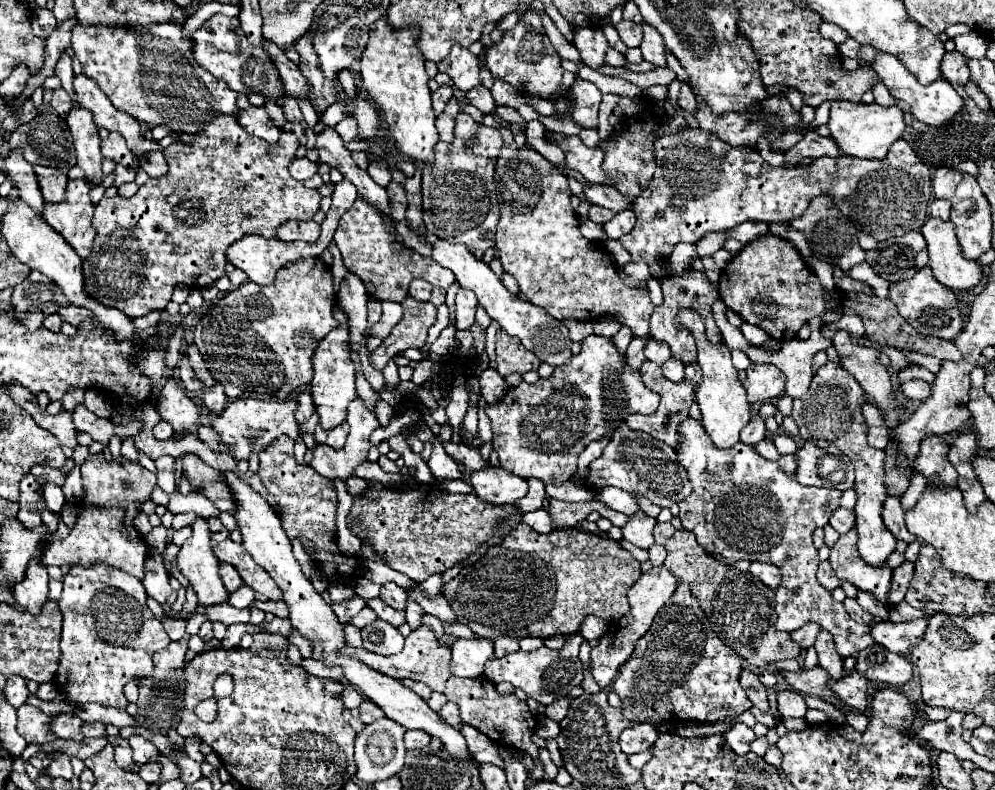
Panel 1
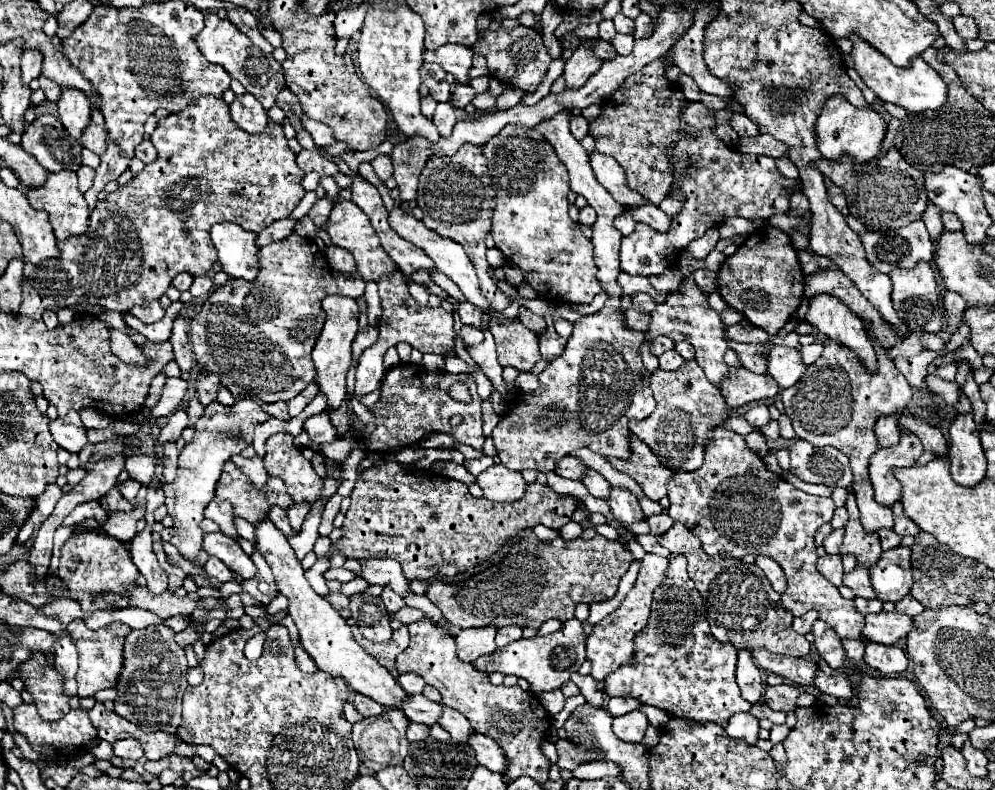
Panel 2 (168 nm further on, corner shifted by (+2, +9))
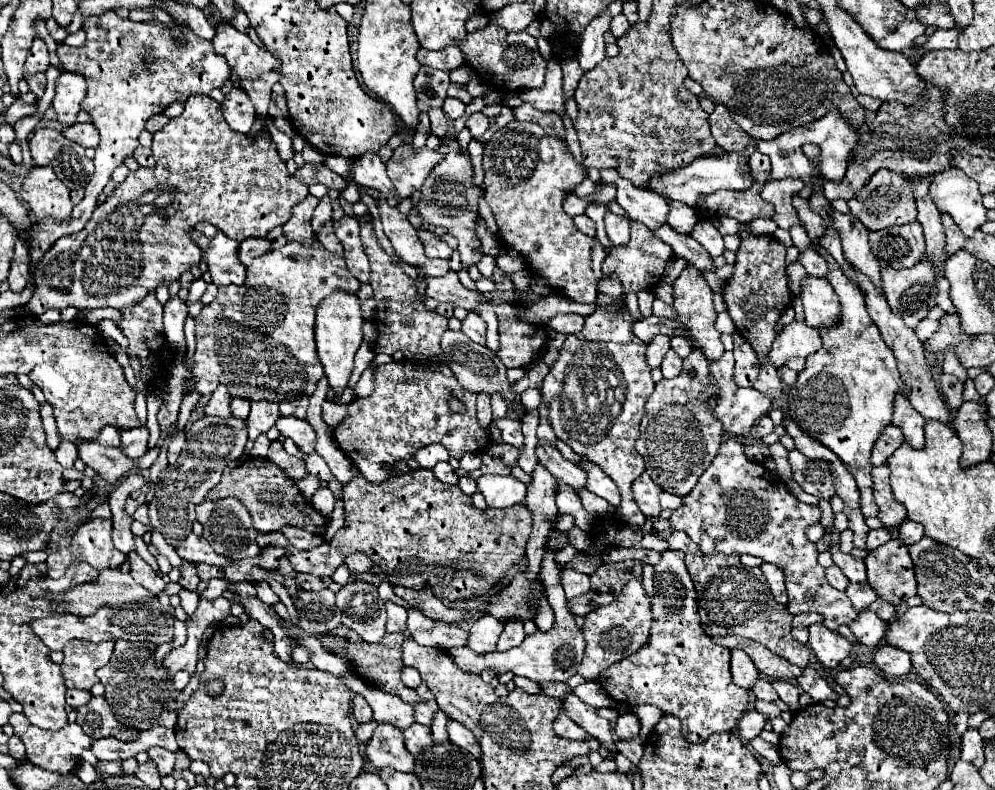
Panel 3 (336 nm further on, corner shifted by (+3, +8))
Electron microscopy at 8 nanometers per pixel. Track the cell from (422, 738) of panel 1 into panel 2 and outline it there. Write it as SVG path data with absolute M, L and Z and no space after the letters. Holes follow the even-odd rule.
M417 722L409 724L409 728L407 728L407 740L409 742L419 742L419 740L425 740L427 736L429 736L429 726L417 724Z

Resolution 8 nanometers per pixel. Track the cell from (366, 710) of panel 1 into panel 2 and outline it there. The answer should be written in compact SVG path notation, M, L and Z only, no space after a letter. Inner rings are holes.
M355 694L355 698L353 698L353 706L355 706L355 710L357 710L363 718L377 716L377 714L381 714L381 712L385 710L381 704L377 704L375 700L371 700L371 698L363 696L363 694Z

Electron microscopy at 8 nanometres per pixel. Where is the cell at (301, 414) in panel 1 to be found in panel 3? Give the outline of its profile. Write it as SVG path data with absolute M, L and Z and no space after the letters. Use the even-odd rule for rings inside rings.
M310 397L294 399L294 401L284 401L284 403L280 403L280 413L282 413L282 415L294 415L294 417L306 419L308 403L310 403Z

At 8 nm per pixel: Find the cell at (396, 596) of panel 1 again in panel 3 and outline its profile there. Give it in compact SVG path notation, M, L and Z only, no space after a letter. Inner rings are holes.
M386 601L386 611L388 611L388 625L386 631L388 633L396 633L396 631L406 631L406 609Z

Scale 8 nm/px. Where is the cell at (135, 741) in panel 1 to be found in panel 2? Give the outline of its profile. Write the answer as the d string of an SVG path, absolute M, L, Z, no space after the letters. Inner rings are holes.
M127 738L127 740L119 740L117 744L113 744L113 754L119 758L131 758L131 760L139 760L143 756L143 748L137 740Z

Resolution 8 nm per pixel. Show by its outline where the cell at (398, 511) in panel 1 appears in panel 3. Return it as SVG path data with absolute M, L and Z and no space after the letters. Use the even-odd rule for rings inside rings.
M430 469L388 475L382 483L354 477L342 485L342 495L346 525L338 529L332 541L324 541L310 551L298 551L292 545L270 545L252 563L276 569L280 555L286 553L298 573L328 577L348 555L364 553L382 569L392 585L410 589L430 587L438 599L456 601L484 595L492 585L500 583L524 555L532 531L532 513L526 503L508 509L478 509L458 485L438 481Z

